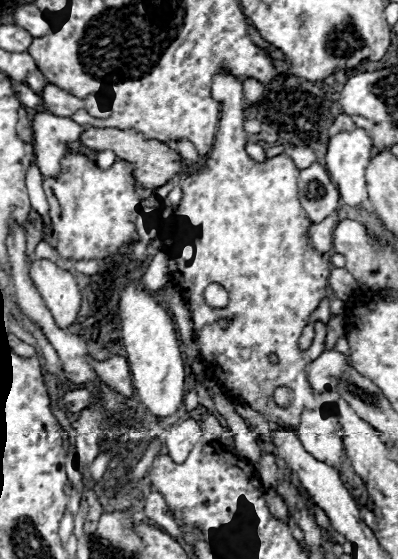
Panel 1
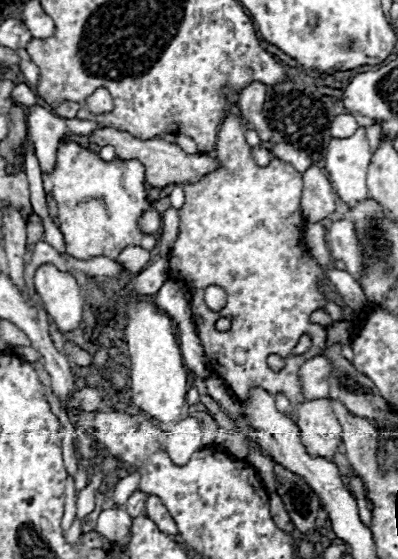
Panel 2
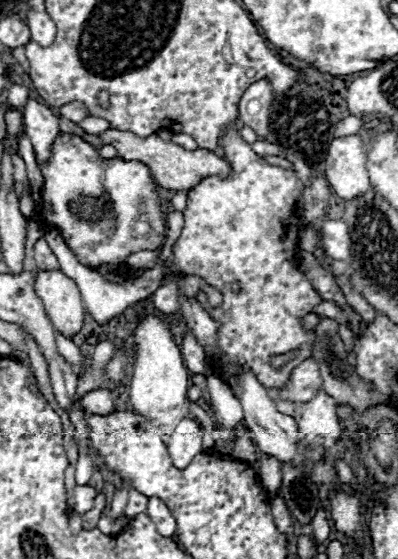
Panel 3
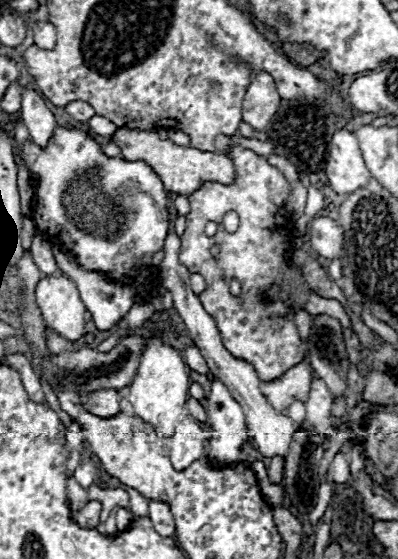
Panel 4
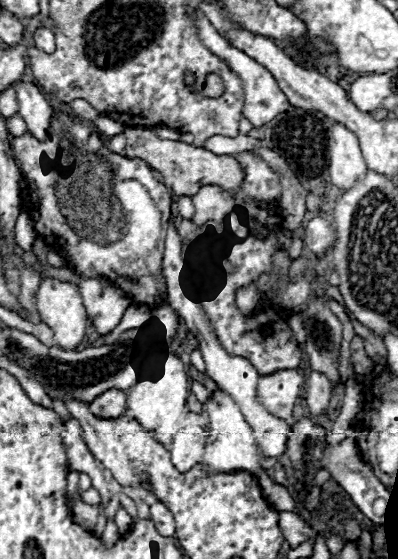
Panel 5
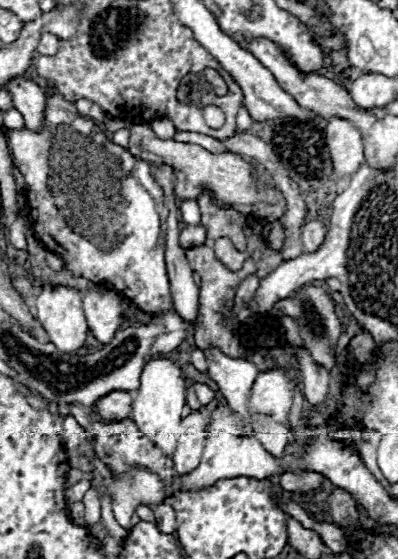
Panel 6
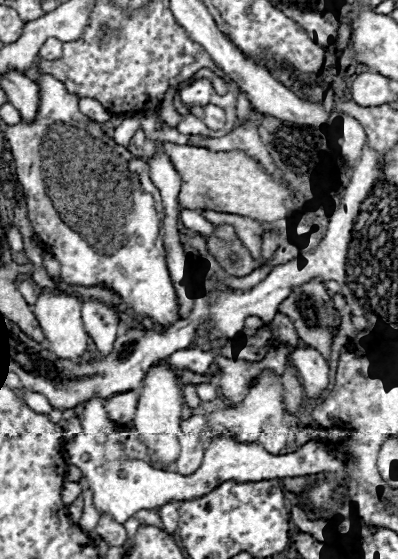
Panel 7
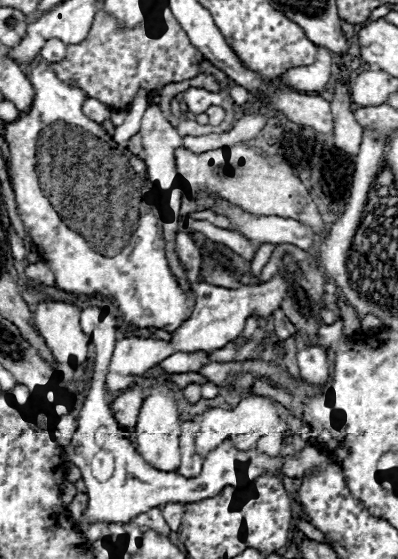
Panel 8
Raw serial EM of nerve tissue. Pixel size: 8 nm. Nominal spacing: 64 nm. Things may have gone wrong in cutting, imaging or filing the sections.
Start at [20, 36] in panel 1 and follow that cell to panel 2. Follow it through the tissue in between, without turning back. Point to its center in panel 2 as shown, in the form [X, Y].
[13, 34]

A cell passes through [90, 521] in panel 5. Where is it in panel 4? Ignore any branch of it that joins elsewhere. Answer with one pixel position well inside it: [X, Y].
[88, 518]

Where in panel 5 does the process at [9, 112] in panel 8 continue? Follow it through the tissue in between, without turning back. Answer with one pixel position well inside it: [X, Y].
[16, 125]

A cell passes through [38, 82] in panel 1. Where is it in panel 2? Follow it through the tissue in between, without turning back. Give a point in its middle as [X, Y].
[31, 71]

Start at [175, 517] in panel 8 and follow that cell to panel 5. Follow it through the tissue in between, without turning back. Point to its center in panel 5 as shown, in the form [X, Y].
[164, 520]

